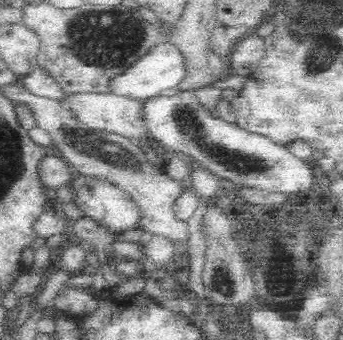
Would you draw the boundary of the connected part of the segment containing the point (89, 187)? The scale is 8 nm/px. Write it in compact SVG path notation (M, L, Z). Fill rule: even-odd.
M75 175L71 186L77 194L74 202L86 216L102 224L111 234L134 228L139 222L139 208L118 186L107 182L86 182L84 175Z

